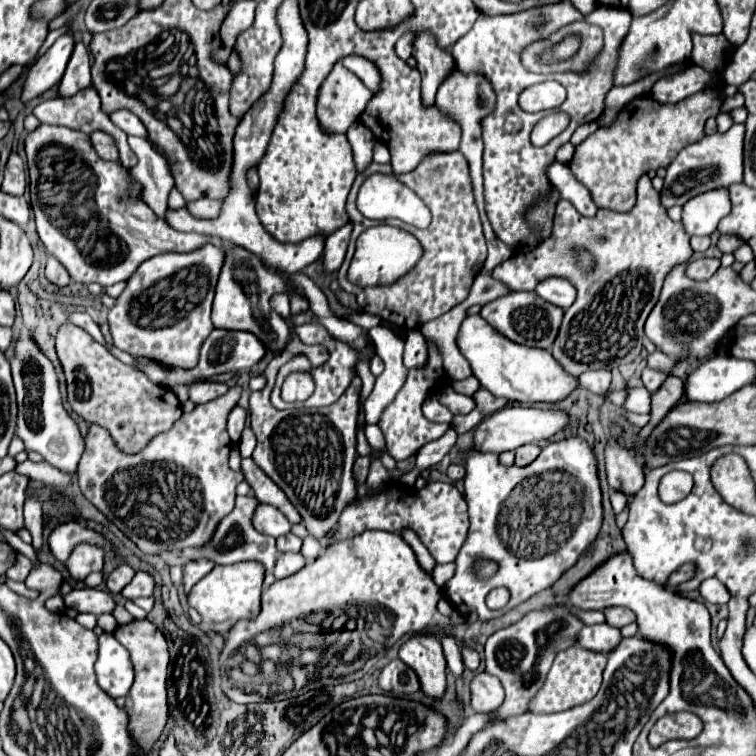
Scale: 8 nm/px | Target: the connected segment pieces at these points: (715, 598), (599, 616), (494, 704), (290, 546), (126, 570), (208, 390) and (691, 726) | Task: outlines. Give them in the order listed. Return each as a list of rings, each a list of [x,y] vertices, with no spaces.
[[[716,578],[704,580],[702,586],[700,586],[700,594],[702,594],[702,598],[704,598],[706,602],[710,602],[710,604],[726,604],[726,602],[730,600],[730,592],[728,592],[726,586],[724,586],[720,580],[716,580]]]
[[[576,610],[574,612],[584,624],[600,624],[600,622],[604,622],[604,614],[602,612],[584,612],[584,610]]]
[[[486,672],[474,676],[474,680],[470,684],[470,692],[472,692],[470,706],[476,712],[484,712],[484,714],[496,712],[504,702],[504,688],[502,688],[500,680],[492,678]]]
[[[292,532],[276,538],[276,546],[278,546],[278,552],[300,552],[300,546],[302,546],[302,540],[298,536],[294,536]]]
[[[122,564],[122,566],[114,568],[114,570],[110,572],[108,580],[106,580],[108,590],[110,590],[112,594],[120,594],[120,592],[122,592],[122,588],[132,580],[132,576],[134,576],[134,574],[136,574],[136,572],[134,572],[134,568],[130,568],[128,564]]]
[[[196,382],[190,386],[190,398],[196,404],[206,404],[222,394],[228,392],[226,384],[216,384],[216,382]]]
[[[692,712],[666,714],[650,730],[650,744],[660,746],[666,740],[674,740],[674,738],[690,740],[690,738],[696,738],[700,734],[700,730],[702,730],[702,722]]]

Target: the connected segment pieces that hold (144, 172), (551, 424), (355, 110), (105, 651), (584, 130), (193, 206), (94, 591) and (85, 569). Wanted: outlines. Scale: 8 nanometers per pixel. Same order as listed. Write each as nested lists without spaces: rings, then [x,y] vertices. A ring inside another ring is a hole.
[[[128,136],[128,144],[138,156],[138,166],[132,168],[132,180],[142,184],[142,200],[160,218],[164,218],[164,212],[168,208],[168,192],[174,186],[170,166],[160,154],[156,154],[156,150],[152,150],[144,138]]]
[[[506,406],[492,416],[484,418],[474,428],[474,440],[472,448],[476,452],[494,452],[502,454],[506,450],[516,450],[524,444],[536,444],[540,440],[548,440],[552,434],[560,432],[564,426],[568,426],[568,416],[564,412],[556,410],[538,410],[538,408],[522,408],[522,406]]]
[[[338,62],[318,94],[318,120],[324,128],[330,128],[324,132],[346,132],[364,112],[370,98],[372,92],[360,82],[360,78]]]
[[[106,632],[100,636],[96,676],[100,688],[112,698],[126,696],[134,682],[134,670],[128,650],[112,634]]]
[[[590,122],[590,124],[584,124],[584,126],[580,126],[574,134],[572,134],[572,138],[570,138],[570,142],[574,144],[574,146],[578,146],[578,144],[582,144],[590,134],[594,134],[598,130],[598,124],[596,122]]]
[[[202,198],[202,200],[196,200],[196,202],[190,202],[186,204],[186,208],[200,216],[200,218],[216,218],[216,214],[220,212],[220,202],[218,200],[208,200],[208,198]]]
[[[98,588],[72,590],[68,596],[64,596],[64,604],[68,608],[76,608],[78,612],[90,612],[94,616],[112,614],[116,606],[112,594],[106,590],[98,590]]]
[[[88,542],[78,544],[72,550],[70,558],[66,560],[68,572],[78,582],[82,582],[90,572],[102,570],[102,564],[104,564],[104,550],[94,546],[94,544],[88,544]]]

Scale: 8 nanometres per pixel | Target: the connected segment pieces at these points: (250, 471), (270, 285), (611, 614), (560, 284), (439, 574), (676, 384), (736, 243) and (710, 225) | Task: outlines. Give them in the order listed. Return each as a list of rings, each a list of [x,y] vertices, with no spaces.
[[[252,458],[242,460],[242,472],[244,472],[246,482],[252,486],[258,502],[276,506],[290,520],[290,524],[300,524],[302,522],[300,512],[292,506],[292,502],[286,498],[286,494],[264,472],[258,470],[258,466],[252,462]]]
[[[226,244],[224,252],[226,252],[226,262],[224,262],[224,268],[216,286],[216,298],[214,298],[214,308],[212,308],[214,328],[246,330],[254,334],[266,346],[268,352],[280,354],[292,340],[292,330],[286,324],[286,320],[278,316],[276,312],[272,318],[272,308],[268,300],[274,292],[288,294],[290,286],[286,284],[284,278],[280,278],[278,274],[272,274],[272,270],[264,270],[264,266],[260,266],[260,258],[252,258],[248,250],[240,250],[238,246]]]
[[[608,608],[604,610],[604,614],[606,614],[606,622],[614,628],[622,628],[626,624],[636,622],[636,614],[628,608]]]
[[[546,278],[536,286],[536,294],[544,298],[550,304],[556,304],[560,308],[570,308],[576,300],[576,288],[566,278]]]
[[[450,562],[450,564],[438,564],[436,570],[432,572],[432,578],[434,578],[434,582],[442,588],[444,582],[448,582],[448,580],[452,578],[454,570],[456,570],[456,564],[454,564],[454,562]]]
[[[668,376],[666,382],[650,396],[650,426],[656,426],[656,422],[660,422],[660,418],[664,418],[664,414],[668,414],[668,410],[682,398],[682,380],[676,376]]]
[[[720,236],[718,240],[718,248],[722,252],[734,252],[736,248],[740,248],[744,242],[738,238],[738,236]]]
[[[714,188],[714,190],[708,190],[708,192],[702,192],[694,198],[690,198],[684,208],[682,208],[682,224],[684,228],[688,230],[690,236],[710,236],[712,232],[716,232],[716,226],[718,222],[728,216],[732,210],[732,204],[730,204],[730,196],[728,196],[728,188]]]

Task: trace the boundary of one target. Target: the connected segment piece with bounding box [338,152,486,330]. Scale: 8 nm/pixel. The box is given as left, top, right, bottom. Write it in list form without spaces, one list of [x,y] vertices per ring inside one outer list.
[[[460,152],[432,154],[432,158],[424,158],[424,162],[416,170],[412,170],[408,174],[400,174],[400,182],[404,182],[412,192],[416,192],[424,200],[424,204],[430,208],[432,222],[424,230],[412,228],[402,222],[394,222],[394,226],[398,226],[406,232],[412,232],[418,238],[418,242],[422,244],[424,254],[418,260],[418,264],[412,268],[412,272],[404,274],[394,284],[360,288],[348,280],[348,268],[350,268],[352,256],[354,256],[354,246],[356,246],[358,236],[364,230],[368,230],[370,226],[376,226],[380,222],[366,220],[360,214],[360,210],[356,208],[356,196],[358,196],[358,190],[360,190],[364,178],[368,178],[370,174],[376,174],[376,172],[392,174],[392,166],[372,162],[366,168],[366,172],[356,178],[356,182],[350,190],[350,196],[346,202],[346,212],[348,212],[350,220],[354,222],[354,230],[352,230],[346,258],[344,258],[340,272],[338,272],[338,280],[346,292],[356,294],[358,306],[364,312],[382,316],[390,324],[404,326],[408,330],[416,330],[422,324],[426,324],[428,320],[438,318],[440,314],[444,314],[450,308],[454,308],[456,304],[460,304],[468,296],[468,290],[470,290],[474,276],[476,276],[476,274],[472,274],[472,266],[476,266],[476,262],[486,260],[486,240],[482,234],[482,222],[480,222],[478,210],[474,204],[474,196],[472,196],[472,184],[468,178],[468,162],[464,162],[464,156]]]

